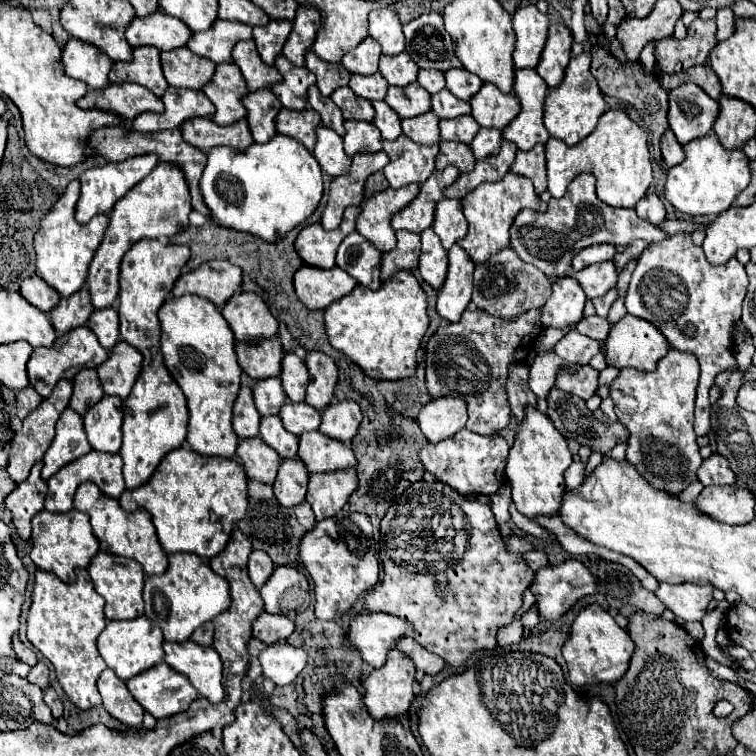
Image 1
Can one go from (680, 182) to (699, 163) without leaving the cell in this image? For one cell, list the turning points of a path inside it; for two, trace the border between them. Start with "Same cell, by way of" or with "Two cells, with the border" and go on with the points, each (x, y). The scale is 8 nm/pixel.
Same cell, by way of (693, 176)

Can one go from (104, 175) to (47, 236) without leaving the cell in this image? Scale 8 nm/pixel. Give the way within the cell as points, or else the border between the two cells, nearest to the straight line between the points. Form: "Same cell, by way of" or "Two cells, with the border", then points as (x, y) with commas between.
Two cells, with the border (79, 179), (81, 187), (80, 196), (75, 208), (76, 221), (86, 224), (90, 222), (92, 217), (99, 214), (108, 214)

